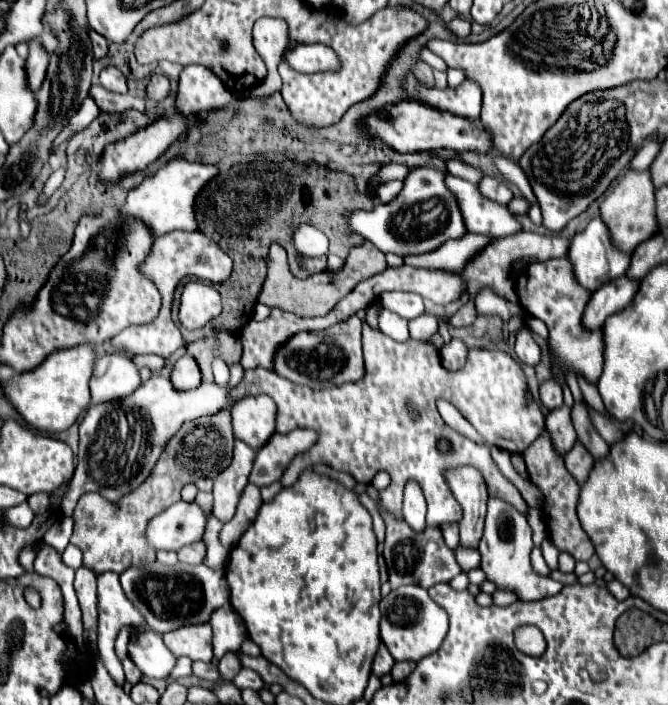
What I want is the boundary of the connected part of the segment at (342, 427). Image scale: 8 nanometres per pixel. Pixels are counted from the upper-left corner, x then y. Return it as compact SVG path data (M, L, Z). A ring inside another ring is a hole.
M363 323L363 353L367 373L357 383L315 391L279 377L275 371L257 367L247 369L243 381L233 389L235 401L239 399L239 391L269 395L277 403L279 433L289 433L297 427L319 433L319 443L311 451L293 459L281 479L283 487L293 485L307 467L317 463L323 463L335 471L345 471L353 475L357 483L367 485L379 471L387 471L391 475L391 485L379 493L381 503L391 513L401 517L403 489L409 481L415 481L419 483L427 501L427 525L439 527L443 523L455 523L463 517L459 503L447 489L443 471L447 467L473 465L483 473L483 479L489 485L489 495L515 505L515 509L519 509L523 515L529 511L517 487L505 479L493 463L489 445L477 445L451 429L441 419L435 405L439 397L451 401L459 413L463 413L463 417L475 425L487 443L521 455L543 433L545 419L541 407L535 401L527 401L527 377L521 365L509 353L497 351L497 357L479 357L479 367L463 367L457 373L451 373L441 365L439 353L429 341L409 339L405 343L397 343L381 331L373 331L367 323ZM409 351L419 351L419 369L413 367ZM407 401L417 405L417 421L409 417L405 409ZM439 439L451 443L449 453L439 451Z

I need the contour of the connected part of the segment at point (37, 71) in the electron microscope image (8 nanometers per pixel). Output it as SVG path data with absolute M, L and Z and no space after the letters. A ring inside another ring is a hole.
M29 43L29 59L27 59L27 75L29 85L33 91L37 91L45 79L45 71L49 65L49 53L39 43Z

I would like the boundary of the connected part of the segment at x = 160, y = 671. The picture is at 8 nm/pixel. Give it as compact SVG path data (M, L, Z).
M135 631L127 645L129 659L141 669L145 677L165 679L175 667L173 653L163 645L163 639L155 631Z

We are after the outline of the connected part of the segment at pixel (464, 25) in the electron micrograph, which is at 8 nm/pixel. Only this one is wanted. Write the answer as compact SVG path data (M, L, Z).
M462 18L462 20L455 20L449 23L449 29L459 37L459 39L465 39L469 33L471 33L471 23L466 19Z

